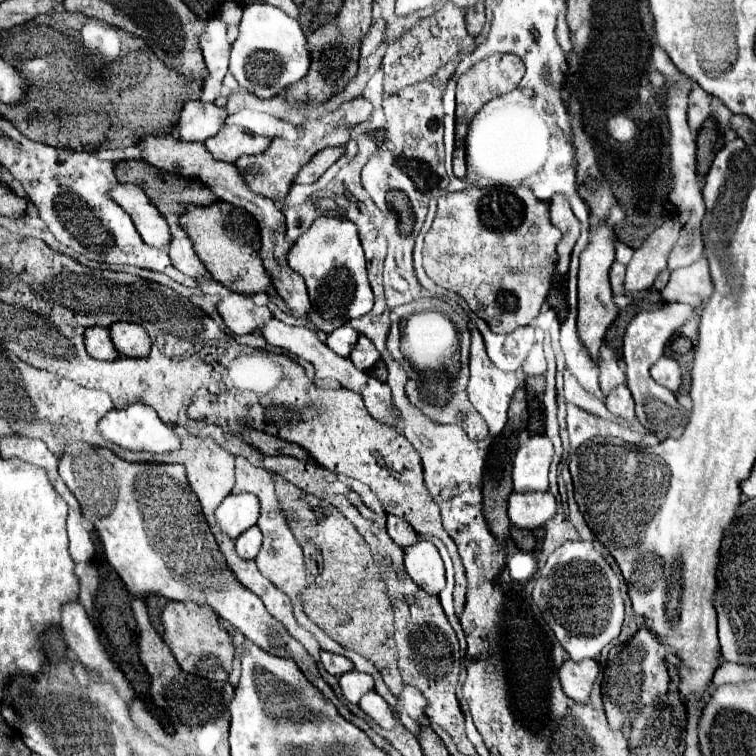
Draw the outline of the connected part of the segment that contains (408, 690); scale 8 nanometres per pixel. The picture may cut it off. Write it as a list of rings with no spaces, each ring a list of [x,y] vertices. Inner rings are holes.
[[[405,686],[403,694],[399,696],[399,702],[397,702],[397,712],[399,712],[401,724],[407,730],[411,730],[415,736],[419,734],[421,726],[429,726],[425,706],[427,706],[425,696],[417,688]]]

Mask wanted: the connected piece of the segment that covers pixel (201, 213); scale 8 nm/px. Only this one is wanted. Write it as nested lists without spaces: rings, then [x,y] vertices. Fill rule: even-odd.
[[[217,200],[205,208],[201,206],[187,206],[183,214],[179,214],[179,224],[187,232],[187,236],[193,242],[193,248],[197,256],[207,266],[209,274],[219,280],[225,288],[233,292],[245,292],[245,294],[257,294],[265,292],[271,286],[271,280],[263,268],[259,248],[261,248],[261,236],[255,218],[229,202]]]

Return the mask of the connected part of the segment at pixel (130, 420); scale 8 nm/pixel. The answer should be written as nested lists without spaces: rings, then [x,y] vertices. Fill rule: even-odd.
[[[141,402],[129,404],[127,408],[121,408],[121,410],[109,410],[109,412],[101,418],[99,430],[101,430],[101,434],[103,434],[107,440],[117,442],[119,446],[123,446],[123,448],[127,448],[127,450],[171,452],[171,450],[177,450],[177,448],[181,446],[181,442],[177,440],[173,428],[171,428],[169,424],[165,424],[151,406],[141,404]]]

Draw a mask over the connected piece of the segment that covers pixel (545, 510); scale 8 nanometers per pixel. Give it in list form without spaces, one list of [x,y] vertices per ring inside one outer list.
[[[513,492],[509,496],[509,518],[519,528],[539,528],[555,516],[555,510],[551,492]]]

